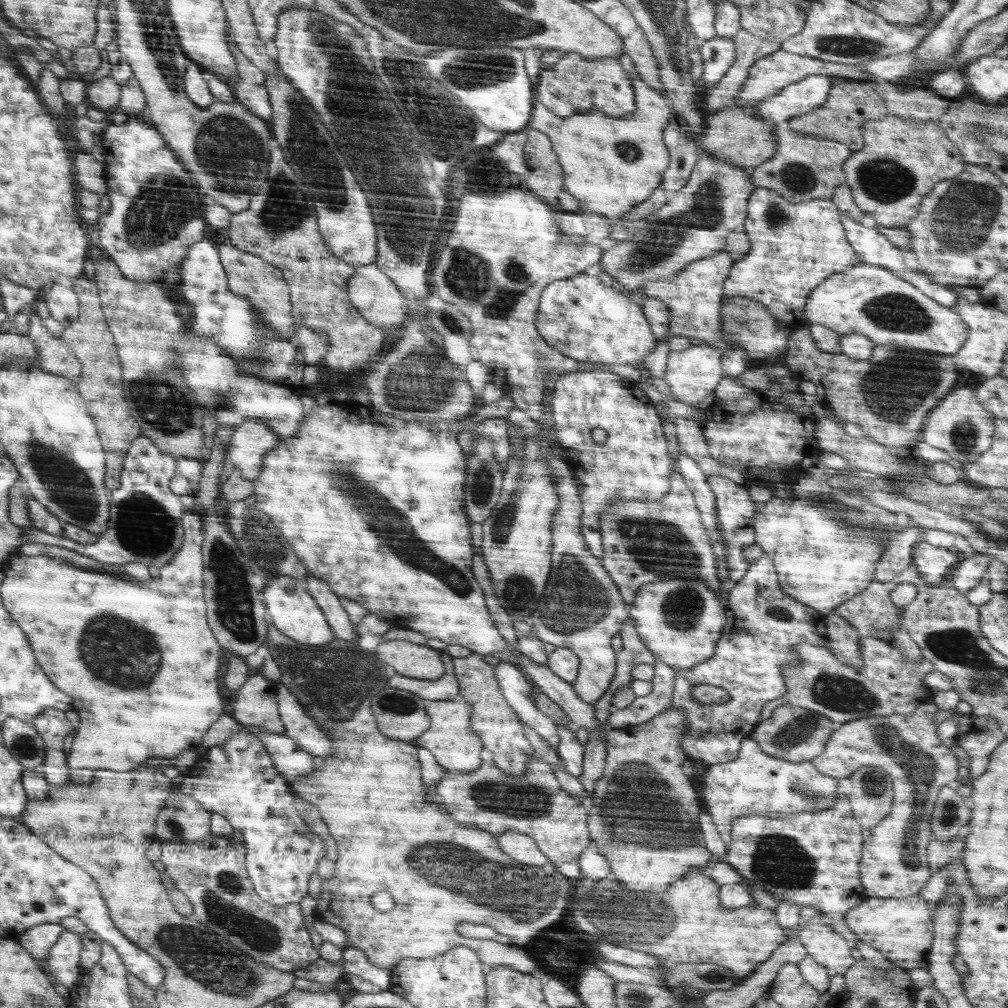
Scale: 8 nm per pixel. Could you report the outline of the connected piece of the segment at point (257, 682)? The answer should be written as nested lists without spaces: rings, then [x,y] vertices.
[[[252,673],[232,698],[233,717],[242,725],[284,733],[285,726],[279,715],[276,693],[276,685],[262,674]]]

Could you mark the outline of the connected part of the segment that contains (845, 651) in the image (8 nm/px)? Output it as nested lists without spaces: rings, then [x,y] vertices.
[[[836,614],[825,616],[827,633],[829,637],[829,649],[839,658],[839,661],[847,665],[859,667],[861,665],[861,648],[859,647],[859,632],[856,627],[848,625],[846,619]]]

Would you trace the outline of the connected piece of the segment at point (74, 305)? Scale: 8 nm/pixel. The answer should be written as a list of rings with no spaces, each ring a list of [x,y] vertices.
[[[53,284],[41,295],[50,304],[52,317],[60,319],[66,328],[74,326],[80,320],[80,297],[75,288],[62,284]]]

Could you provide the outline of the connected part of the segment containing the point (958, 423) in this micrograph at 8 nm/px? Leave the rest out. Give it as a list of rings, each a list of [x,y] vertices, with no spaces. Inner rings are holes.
[[[964,384],[964,388],[952,390],[948,398],[940,401],[940,406],[932,409],[923,428],[924,438],[921,438],[921,442],[923,440],[934,448],[944,450],[950,458],[963,464],[976,462],[978,454],[991,447],[995,434],[995,416],[985,409],[983,403],[975,397],[974,391],[973,384]]]

